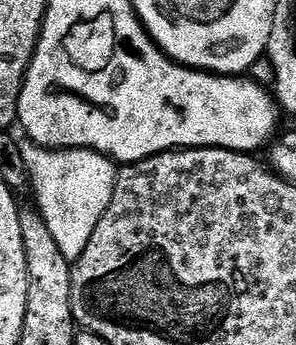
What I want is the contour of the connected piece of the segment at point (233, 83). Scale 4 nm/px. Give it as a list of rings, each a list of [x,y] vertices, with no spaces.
[[[127,21],[127,29],[131,29],[131,33],[127,33],[127,41],[123,41],[123,33],[107,33],[107,37],[103,37],[103,33],[99,33],[99,41],[95,41],[95,37],[91,37],[91,33],[87,33],[87,37],[83,37],[83,33],[75,33],[75,37],[63,37],[63,41],[47,41],[47,45],[39,45],[39,48],[35,50],[35,58],[32,59],[30,67],[27,69],[27,82],[23,85],[21,91],[21,99],[19,100],[19,119],[18,124],[23,125],[23,129],[32,137],[36,146],[42,147],[48,151],[94,151],[104,157],[111,158],[116,163],[122,163],[122,161],[143,161],[146,157],[150,159],[158,158],[160,155],[168,151],[182,151],[185,149],[231,149],[234,153],[246,153],[248,155],[254,154],[254,149],[259,149],[271,136],[275,133],[275,109],[277,113],[277,105],[273,100],[272,94],[267,93],[259,85],[253,85],[247,81],[247,79],[234,79],[225,75],[210,75],[205,71],[198,71],[188,66],[178,64],[171,60],[158,45],[151,39],[150,33],[140,25],[131,25],[131,21]]]

